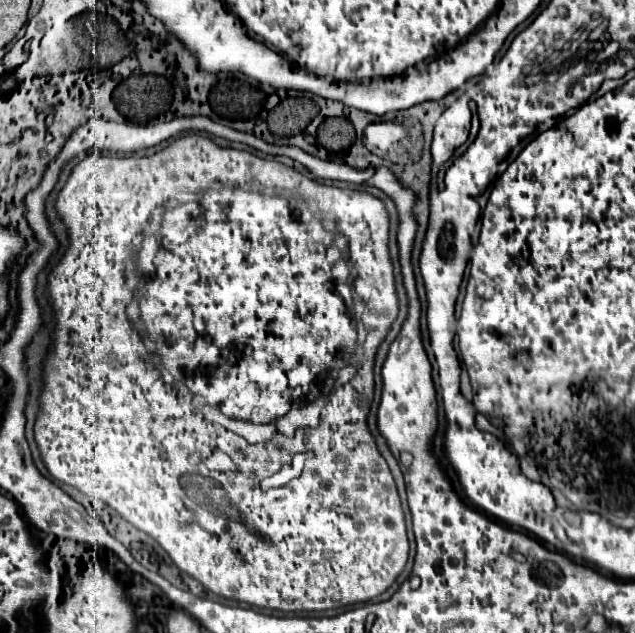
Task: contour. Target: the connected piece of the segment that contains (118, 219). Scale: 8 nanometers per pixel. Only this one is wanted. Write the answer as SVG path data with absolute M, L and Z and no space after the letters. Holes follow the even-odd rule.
M188 133L188 134L185 134L185 135L182 135L182 136L180 136L180 137L179 137L179 138L177 138L177 139L176 139L176 140L175 140L175 143L171 143L171 145L169 145L169 147L165 147L165 149L163 149L163 151L159 151L159 153L155 153L155 155L151 155L151 157L109 157L109 155L101 155L101 153L99 153L99 151L95 151L95 153L91 153L91 155L89 155L89 157L87 157L87 159L85 159L85 161L81 161L81 163L79 163L79 165L77 165L77 167L75 167L75 169L73 169L73 173L71 173L71 177L69 177L69 181L67 181L67 185L65 185L65 189L63 189L63 191L61 191L61 193L59 193L59 197L57 197L57 211L59 211L59 215L61 215L61 217L63 217L63 221L65 221L65 223L67 223L67 227L69 227L69 239L71 239L71 245L69 245L69 249L67 249L67 253L65 253L65 255L63 255L63 259L61 259L61 261L59 261L59 265L57 265L57 267L55 267L55 269L53 269L53 271L51 271L51 273L49 273L49 297L51 297L51 303L53 303L53 307L55 307L55 313L57 313L57 325L55 325L55 345L53 345L53 353L51 353L51 355L49 355L49 359L47 359L47 361L45 361L45 389L43 389L43 395L41 395L41 413L39 413L39 417L37 417L37 423L35 423L35 441L37 441L37 447L39 447L39 451L41 451L41 457L43 457L43 461L45 461L45 465L47 465L47 469L49 469L49 473L51 473L51 475L53 475L53 477L55 477L55 479L59 479L59 481L58 481L58 480L57 480L57 485L58 485L58 486L59 486L59 487L61 487L61 489L63 489L63 483L65 483L65 485L69 485L69 487L75 487L75 489L77 489L77 491L81 491L81 493L83 493L83 495L87 495L87 497L88 497L88 498L89 498L89 499L91 499L91 501L101 501L101 503L107 503L107 505L109 505L109 507L111 507L111 509L115 509L115 511L117 511L117 513L119 513L119 515L121 515L121 517L123 517L123 519L127 519L127 521L129 521L129 523L131 523L131 525L135 525L135 527L137 527L137 529L141 529L141 531L145 531L145 533L147 533L147 535L151 535L151 537L153 537L153 539L155 539L155 541L157 541L157 543L159 543L159 545L161 545L161 547L163 547L163 549L165 549L165 551L167 551L167 553L169 553L169 557L171 557L171 559L173 559L173 563L175 563L175 565L177 565L177 567L179 567L179 569L181 569L181 571L185 571L185 573L187 573L187 575L191 575L191 577L193 577L193 579L197 579L197 581L199 581L199 583L201 583L201 585L203 585L203 587L205 587L205 589L209 589L209 591L213 591L213 593L217 593L217 595L221 595L221 597L227 597L227 599L237 599L237 601L241 601L241 603L247 603L247 605L255 605L255 607L261 607L261 609L275 609L275 611L285 611L285 613L301 613L301 611L305 611L305 613L307 613L307 611L325 611L325 609L337 609L337 607L345 607L345 605L353 605L353 603L361 603L361 601L369 601L369 599L375 599L375 597L377 597L377 595L381 595L381 593L383 593L383 591L385 591L385 589L387 589L387 587L389 587L389 585L391 585L391 583L393 583L393 581L395 581L395 579L397 579L397 575L399 575L399 573L401 573L401 571L403 571L403 567L405 567L405 563L407 563L407 555L409 555L409 541L407 541L407 529L405 529L405 517L403 517L403 511L401 511L401 501L399 501L399 495L397 495L397 487L395 487L395 481L393 481L393 477L391 477L391 473L389 473L389 467L387 467L387 463L385 463L385 459L383 459L383 457L381 457L381 455L379 455L379 451L377 451L377 447L375 447L375 441L373 441L373 437L371 437L371 433L369 433L369 429L367 429L367 413L369 413L369 407L371 407L371 401L373 401L373 359L375 359L375 353L377 353L377 347L379 347L379 343L381 343L381 341L383 341L383 337L385 337L385 333L387 333L387 331L389 331L389 327L391 327L391 323L393 323L393 321L395 321L395 317L397 317L397 309L399 309L399 307L397 307L397 295L395 295L395 285L393 285L393 267L391 267L391 257L389 257L389 247L387 247L387 243L389 243L389 215L387 215L387 211L385 211L385 207L383 207L383 203L381 203L381 201L379 201L379 199L375 199L375 197L373 197L373 195L369 195L369 193L357 193L357 191L351 191L351 189L337 189L337 187L329 187L329 185L321 185L321 183L315 183L315 181L311 181L311 179L307 179L307 177L303 177L303 175L299 175L299 173L297 173L297 171L293 171L293 169L289 169L289 167L285 167L285 165L279 165L279 162L277 162L277 161L275 161L275 160L274 160L274 159L270 159L270 158L266 158L266 159L265 159L265 158L261 158L261 157L259 157L259 156L257 156L257 155L255 155L255 154L253 154L253 153L250 153L250 152L248 152L248 151L245 151L245 150L242 150L242 151L241 151L241 150L238 150L238 151L235 151L235 149L233 149L233 148L228 148L228 147L227 147L227 148L225 148L225 147L220 147L220 146L218 146L218 145L215 145L215 143L213 143L213 141L211 141L211 138L210 138L210 137L208 137L208 136L206 136L206 135L203 135L203 134L193 134L193 133ZM175 191L179 191L179 193L203 193L203 191L205 191L205 193L203 193L203 197L201 197L201 201L199 201L199 202L197 202L197 197L181 197L181 195L177 195L177 194L176 194L176 195L175 195ZM291 191L297 191L297 195L301 195L301 197L303 197L303 199L305 199L305 201L307 201L307 205L309 205L309 207L305 207L305 205L299 205L299 203L295 203L295 199L291 199L291 197L289 197L289 199L287 199L287 197L286 197L286 196L284 196L284 195L289 195L289 193L291 193ZM319 216L320 216L320 217L321 217L321 218L322 218L322 216L334 216L334 224L335 224L335 229L333 229L333 233L335 233L335 235L343 235L343 237L347 237L347 249L349 249L349 261L351 261L351 265L353 265L353 267L355 267L355 273L357 273L357 277L355 277L355 279L353 279L353 281L351 281L351 285L353 285L353 289L355 289L355 291L361 291L361 303L363 303L363 305L365 305L365 311L363 311L363 313L362 313L362 316L363 316L363 319L353 319L353 299L351 299L351 293L353 293L353 291L351 291L351 287L349 287L349 285L347 285L347 277L349 277L349 263L347 263L347 261L345 261L345 259L343 259L343 251L339 251L339 249L337 249L337 247L333 247L333 245L331 245L331 243L333 243L333 235L331 235L331 233L327 233L327 231L325 231L325 229L323 229L323 227L321 227L321 221L319 221ZM133 244L134 244L134 245L135 245L135 246L136 246L136 250L137 250L137 248L138 248L138 246L139 246L139 245L140 245L140 244L141 244L141 247L139 247L139 251L137 251L137 261L139 261L139 269L141 269L141 271L143 271L143 275L145 275L145 277L147 277L147 279L145 279L145 281L143 281L143 285L141 285L141 291L139 291L139 301L141 301L141 319L143 319L143 329L145 329L145 331L147 331L147 333L149 333L149 337L151 337L151 339L153 339L153 341L155 341L155 343L157 343L157 353L159 353L159 355L161 355L161 359L163 359L163 365L165 365L165 367L167 367L167 369L169 369L169 371L171 371L171 375L173 375L173 379L175 379L175 381L179 381L179 382L175 382L175 381L174 381L174 380L171 380L171 379L169 379L169 376L170 376L170 375L169 375L169 374L168 374L168 372L167 372L167 371L166 371L166 369L165 369L165 367L163 367L163 366L162 366L162 365L161 365L161 363L160 363L160 360L159 360L159 359L158 359L158 358L157 358L157 357L156 357L156 356L155 356L155 354L154 354L154 353L151 353L151 352L149 352L149 351L148 351L148 350L147 350L147 344L146 344L146 351L145 351L145 339L143 339L143 331L142 331L142 330L140 330L140 329L139 329L139 326L138 326L138 323L136 323L136 322L134 322L134 324L135 324L135 327L133 327L133 321L129 321L129 317L127 317L127 313L125 313L125 309L127 309L127 305L129 305L129 301L131 301L131 297L129 297L129 287L127 287L127 273L125 273L125 271L127 271L127 269L125 269L125 267L127 267L127 263L125 263L125 257L127 257L127 249L135 249L135 247L133 247ZM359 321L361 321L361 324L363 324L363 325L365 325L365 329L367 329L367 335L365 335L365 343L363 343L363 349L365 349L365 353L363 353L363 359L361 359L361 363L357 363L357 365L355 365L355 377L353 377L353 379L351 379L351 381L349 381L349 383L345 383L345 385L341 385L341 387L339 387L339 389L335 389L335 391L333 391L333 395L331 395L331 399L329 399L329 403L327 403L327 405L325 405L325 409L323 409L323 411L321 411L321 421L319 421L319 427L315 427L315 429L299 429L299 431L297 431L297 433L295 433L295 437L291 437L291 439L289 439L289 437L283 437L283 435L282 435L282 434L281 434L281 433L280 433L280 432L279 432L279 431L277 431L277 432L276 432L276 434L275 434L275 436L274 436L274 439L272 439L272 441L271 441L271 442L268 442L268 443L258 443L258 444L256 444L256 445L255 445L255 444L249 444L249 443L248 443L248 442L247 442L247 441L246 441L246 440L245 440L245 439L244 439L244 438L242 438L242 437L241 437L241 436L238 436L238 435L237 435L237 434L235 434L235 433L233 433L233 432L232 432L232 431L230 431L230 430L229 430L229 429L226 429L226 428L224 428L224 427L222 427L222 426L221 426L221 425L218 425L218 424L214 424L214 423L212 423L212 422L209 422L209 421L208 421L208 420L207 420L207 419L206 419L206 417L205 417L205 415L204 415L204 412L211 412L211 411L213 411L213 409L221 409L221 411L223 411L223 413L225 413L225 415L229 415L229 417L235 417L235 419L251 419L251 421L255 421L255 423L269 423L269 421L271 421L271 419L273 419L273 417L279 417L279 415L285 415L285 413L287 413L287 411L289 411L289 409L291 409L291 405L297 405L297 407L299 407L299 405L303 405L303 403L305 403L305 401L309 401L309 399L315 399L315 397L317 397L317 393L319 393L319 389L321 389L321 385L323 385L323 383L325 383L325 379L327 379L327 373L329 373L329 371L331 371L331 369L333 369L333 367L335 367L335 363L337 363L337 359L343 359L343 361L347 361L347 359L349 359L349 357L351 357L351 355L353 355L353 347L355 347L355 341L357 341L357 331L358 331L358 324L359 324L359 323L358 323L358 322L359 322ZM149 369L158 369L158 371L159 371L159 375L160 375L160 377L159 377L159 375L149 375ZM199 405L201 405L201 411L203 411L203 416L204 416L204 417L205 417L205 421L207 421L207 423L209 423L209 427L211 427L211 425L213 425L213 427L215 427L215 431L219 431L219 435L217 435L217 437L219 437L219 439L221 439L221 443L223 443L223 439L225 439L225 441L227 441L227 443L229 443L229 439L231 439L231 441L233 441L233 443L247 443L247 445L253 445L253 447L255 447L255 455L253 455L253 457L247 457L247 461L249 461L249 467L251 467L251 469L253 469L253 473L235 473L235 471L237 471L237 465L235 465L235 463L233 463L233 459L231 459L231 457L229 457L229 455L227 455L227 453L225 453L225 451L221 451L221 449L217 449L217 447L215 447L215 449L213 449L213 451L211 451L211 455L209 455L209 457L207 457L207 459L205 459L205 461L201 461L201 455L199 455L199 451L195 451L195 437L197 437L197 433L195 433L195 431L205 431L205 429L201 429L201 425L197 425L197 421L193 421L193 407L199 407ZM205 469L209 469L209 471L211 471L211 473L213 473L213 471L219 471L219 473L229 473L229 471L231 471L231 473L233 473L233 479L231 479L231 483L229 483L229 481L227 481L227 479L221 479L221 477L219 477L219 479L217 479L217 477L211 477L211 475L209 475L209 473L207 473L207 471L205 471ZM274 475L275 475L275 476L277 476L277 478L278 478L278 477L280 477L280 476L281 476L281 480L282 480L282 481L267 481L267 482L268 482L268 485L263 485L263 483L265 483L265 481L263 481L263 480L266 480L266 479L268 479L268 478L271 478L271 477L272 477L272 476L274 476ZM237 477L249 477L249 479L251 479L251 483L249 483L249 485L247 485L247 487L245 487L245 485L243 485L243 483L239 483L239 481L241 481L241 479L237 479Z

